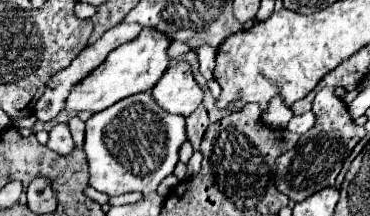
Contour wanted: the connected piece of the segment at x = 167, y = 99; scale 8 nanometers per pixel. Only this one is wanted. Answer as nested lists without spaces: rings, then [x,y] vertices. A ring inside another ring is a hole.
[[[178,63],[166,71],[166,75],[152,89],[154,101],[172,115],[188,117],[202,103],[202,89],[192,77],[188,63]]]

